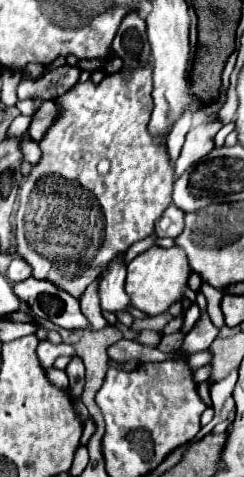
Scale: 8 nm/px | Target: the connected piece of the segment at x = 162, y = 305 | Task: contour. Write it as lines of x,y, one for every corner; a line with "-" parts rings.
151,247
143,253
139,253
133,261
127,263
127,281
125,281
125,293
131,299
131,305
145,315
159,315
169,309
169,305
177,299
181,299
183,289
187,287
187,277
191,273
191,267
185,259
185,251
179,247
163,249
163,247

